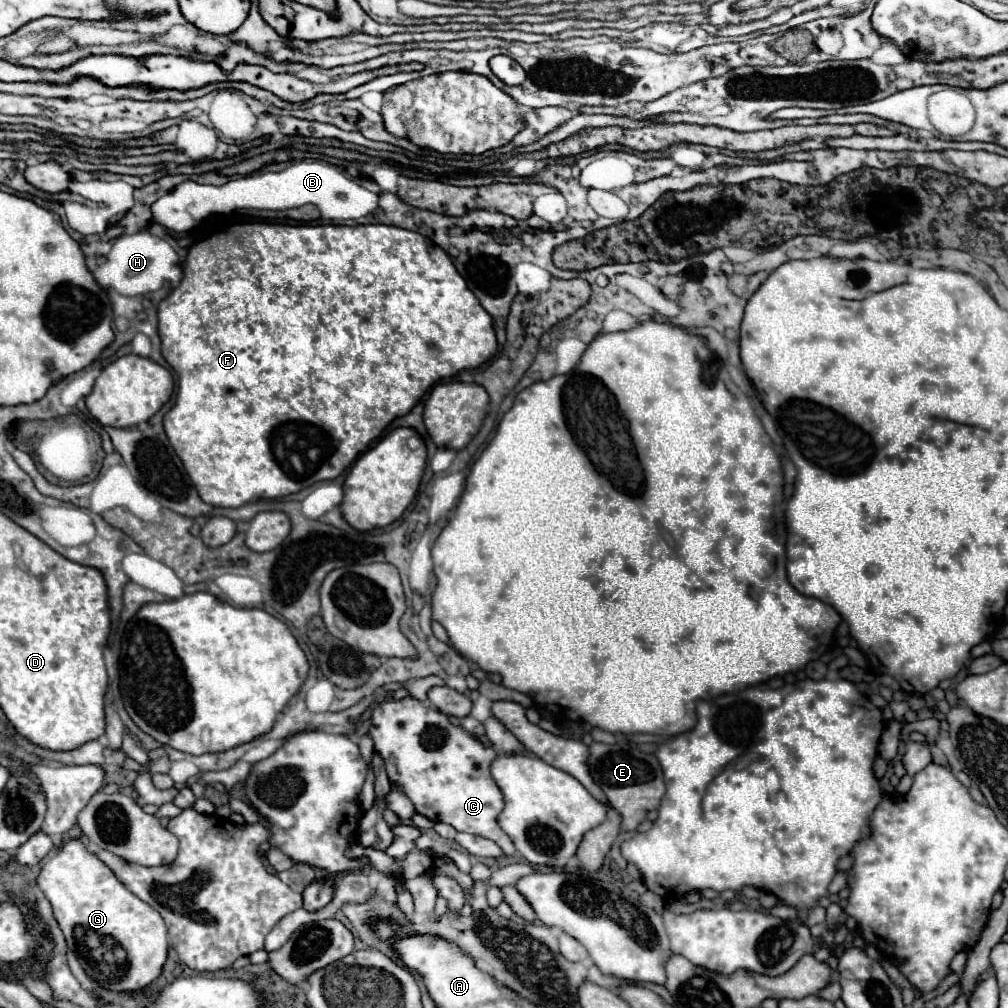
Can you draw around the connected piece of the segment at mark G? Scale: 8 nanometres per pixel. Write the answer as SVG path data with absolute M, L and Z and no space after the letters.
M66 841L62 849L46 857L38 875L38 887L52 905L58 927L64 933L68 951L76 955L80 967L92 979L94 989L106 989L116 993L138 991L160 977L168 957L168 933L160 913L154 911L142 899L138 899L134 893L130 893L102 861L86 849L82 841Z

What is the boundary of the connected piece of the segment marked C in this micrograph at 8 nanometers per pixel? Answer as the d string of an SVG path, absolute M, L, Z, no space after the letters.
M404 697L404 699L384 699L372 709L370 717L370 729L368 735L374 741L374 751L384 759L384 767L388 773L390 783L400 789L414 805L416 813L428 817L430 821L442 821L452 825L456 831L480 835L484 839L494 841L504 855L516 855L512 839L500 829L496 817L504 809L504 795L496 787L490 765L496 759L496 751L488 745L482 745L476 737L468 735L462 727L456 727L450 723L448 715L438 711L432 705L420 703L416 697Z

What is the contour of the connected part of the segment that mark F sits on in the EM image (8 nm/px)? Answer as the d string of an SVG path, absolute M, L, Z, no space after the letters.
M238 223L232 225L226 233L218 233L212 235L200 243L196 243L184 263L184 277L180 281L180 285L158 305L158 333L162 339L162 355L168 361L168 365L176 371L178 375L178 395L176 395L176 405L164 415L164 431L176 451L176 455L182 459L184 469L188 471L188 477L192 479L194 487L198 489L200 497L204 499L204 503L210 503L214 507L242 507L244 503L252 501L252 499L276 499L276 497L286 497L292 493L298 493L318 481L328 481L328 479L336 479L346 467L350 467L350 463L356 461L358 455L362 455L368 445L378 439L384 429L396 419L402 417L406 413L412 411L412 407L422 399L422 395L432 389L438 381L454 377L456 373L464 371L464 369L476 369L482 363L486 363L490 357L496 355L498 349L498 341L496 341L496 333L492 327L492 317L484 311L484 307L480 305L480 301L476 299L476 295L468 289L468 285L464 283L462 275L456 271L452 259L448 257L446 251L442 251L438 245L434 245L428 237L408 231L408 229L400 229L400 227L392 227L392 225L356 225L356 227L346 227L346 225L282 225L282 223Z

